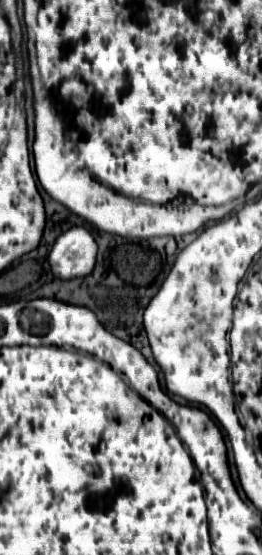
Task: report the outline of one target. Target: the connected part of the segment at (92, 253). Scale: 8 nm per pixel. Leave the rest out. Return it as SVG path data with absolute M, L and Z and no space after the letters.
M72 227L62 233L52 251L50 251L50 267L52 273L60 279L84 277L94 269L96 261L96 241L84 227Z

